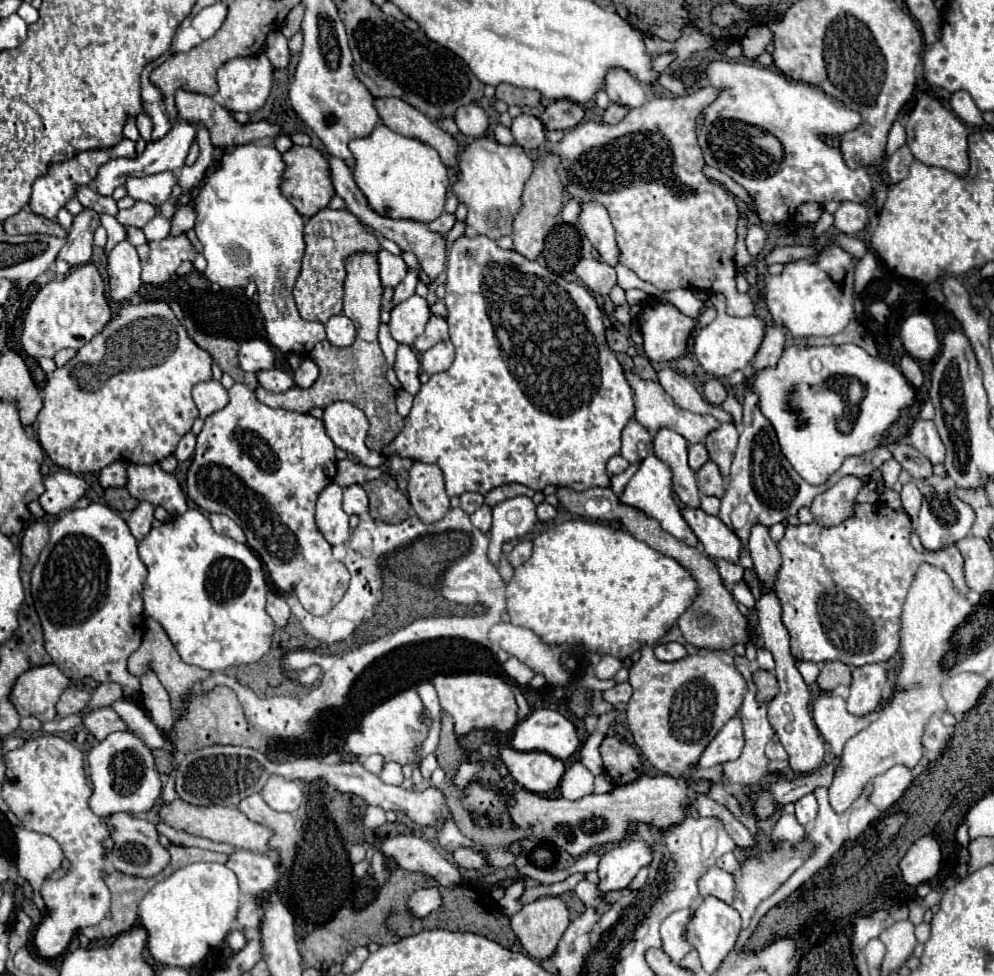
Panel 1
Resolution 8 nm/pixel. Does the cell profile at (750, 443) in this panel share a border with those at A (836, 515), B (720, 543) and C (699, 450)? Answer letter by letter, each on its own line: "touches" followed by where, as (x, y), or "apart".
A: touches (816, 496)
B: touches (721, 520)
C: apart

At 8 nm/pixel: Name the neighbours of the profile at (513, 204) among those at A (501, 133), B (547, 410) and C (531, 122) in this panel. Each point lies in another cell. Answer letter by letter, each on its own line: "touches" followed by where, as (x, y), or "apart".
A: touches (503, 144)
B: touches (481, 234)
C: touches (523, 148)

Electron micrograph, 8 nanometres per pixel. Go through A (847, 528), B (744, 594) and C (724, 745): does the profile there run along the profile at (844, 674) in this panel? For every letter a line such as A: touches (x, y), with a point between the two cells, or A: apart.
A: touches (838, 660)
B: apart
C: apart

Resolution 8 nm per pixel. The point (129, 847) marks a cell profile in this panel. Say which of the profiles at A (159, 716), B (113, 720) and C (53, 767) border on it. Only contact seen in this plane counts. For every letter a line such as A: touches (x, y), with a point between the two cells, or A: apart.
A: apart
B: apart
C: touches (109, 826)

